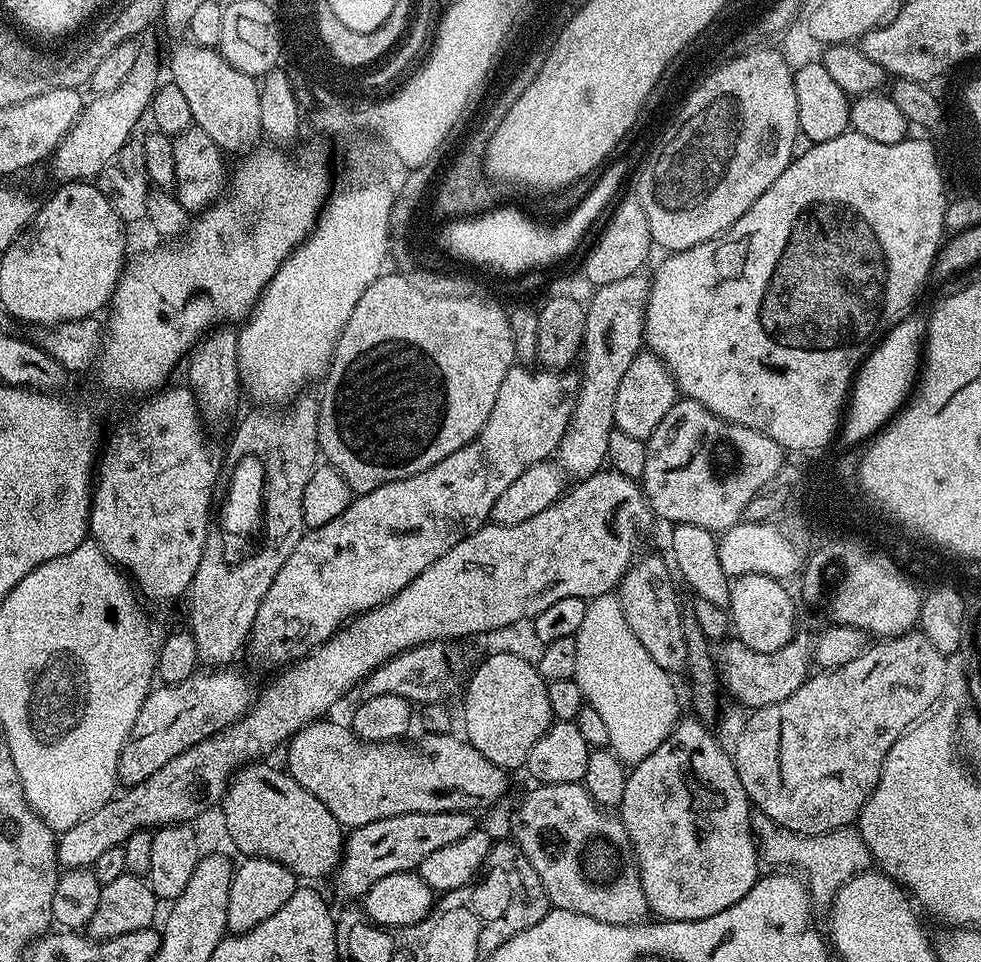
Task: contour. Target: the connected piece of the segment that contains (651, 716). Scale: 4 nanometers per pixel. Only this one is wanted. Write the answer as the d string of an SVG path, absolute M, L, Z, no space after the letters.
M608 593L591 598L586 608L582 625L576 632L577 670L575 679L584 695L585 705L593 708L604 721L610 733L608 747L615 752L619 760L631 766L642 762L671 732L676 721L681 719L680 696L672 685L673 677L647 653L642 642L635 637L626 616L622 613L619 597Z

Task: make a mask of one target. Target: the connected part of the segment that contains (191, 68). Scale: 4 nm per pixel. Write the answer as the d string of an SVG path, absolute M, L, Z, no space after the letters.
M185 42L172 52L171 83L182 90L195 127L202 129L225 153L243 154L261 139L259 96L261 85L257 77L247 76L226 62L216 48L199 48Z

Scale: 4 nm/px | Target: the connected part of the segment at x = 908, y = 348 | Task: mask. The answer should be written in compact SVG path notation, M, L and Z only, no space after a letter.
M911 316L897 321L857 369L840 428L840 439L842 438L846 446L856 446L864 439L871 439L907 401L912 388L910 382L917 379L920 370L922 343L926 334L925 319Z

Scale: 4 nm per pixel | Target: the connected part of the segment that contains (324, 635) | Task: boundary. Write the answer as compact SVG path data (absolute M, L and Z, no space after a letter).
M514 366L510 370L506 370L506 378L502 378L502 387L498 390L498 398L494 398L494 410L490 410L490 418L486 418L486 422L482 426L482 430L476 435L475 440L470 441L469 444L458 450L454 450L454 454L442 458L442 462L438 462L433 468L427 468L425 472L419 472L405 480L395 480L389 484L383 484L374 489L373 492L357 495L353 499L352 505L346 510L342 510L342 514L338 514L338 518L334 518L334 522L326 522L326 526L318 526L305 531L300 536L298 546L294 546L290 558L286 558L286 562L282 562L282 570L278 570L278 578L274 578L274 582L270 582L270 590L266 590L266 598L262 598L262 606L258 606L258 614L254 617L252 633L248 636L246 656L248 652L249 658L258 661L262 668L274 667L275 661L288 664L307 656L313 648L317 648L319 644L336 635L341 625L349 618L362 612L369 612L371 608L377 608L380 604L385 604L389 598L398 595L407 584L414 582L414 578L418 578L418 574L422 574L422 570L426 570L426 566L438 562L438 558L442 558L442 554L446 554L446 550L458 546L458 542L462 542L462 538L471 536L473 532L489 523L490 517L493 515L492 507L498 500L498 496L527 468L545 463L551 457L548 455L551 452L553 455L559 449L576 405L576 393L580 390L580 376L575 371L539 370L540 372L532 373L528 368L531 367Z

